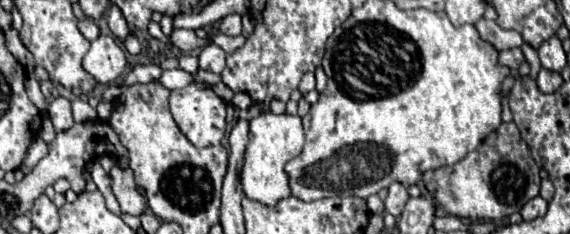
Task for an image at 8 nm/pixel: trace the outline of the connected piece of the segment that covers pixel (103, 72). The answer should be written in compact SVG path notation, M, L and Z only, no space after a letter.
M98 36L84 56L84 70L104 86L116 82L124 74L124 68L126 54L112 36Z

